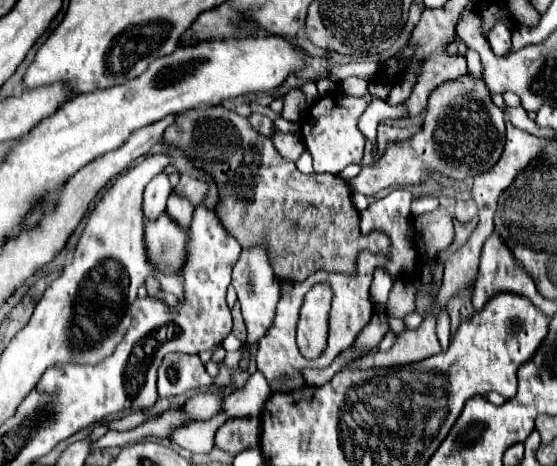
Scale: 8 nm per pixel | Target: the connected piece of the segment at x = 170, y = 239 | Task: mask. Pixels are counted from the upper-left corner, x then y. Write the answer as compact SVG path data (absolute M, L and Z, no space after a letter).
M166 213L156 221L148 221L144 227L148 245L148 257L156 267L168 267L176 271L180 265L180 253L184 253L186 231L182 231Z

